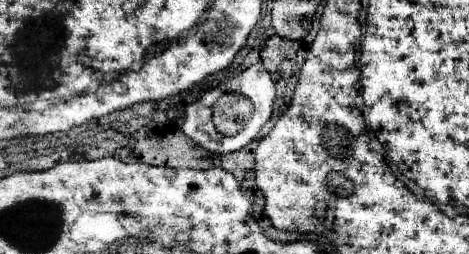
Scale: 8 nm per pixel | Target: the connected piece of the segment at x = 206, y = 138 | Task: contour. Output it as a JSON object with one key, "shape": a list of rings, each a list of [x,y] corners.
{"shape":[[[254,64],[236,78],[222,84],[220,88],[188,104],[182,132],[212,154],[228,154],[242,150],[256,138],[260,128],[270,120],[274,98],[276,90],[268,70],[262,64]]]}

